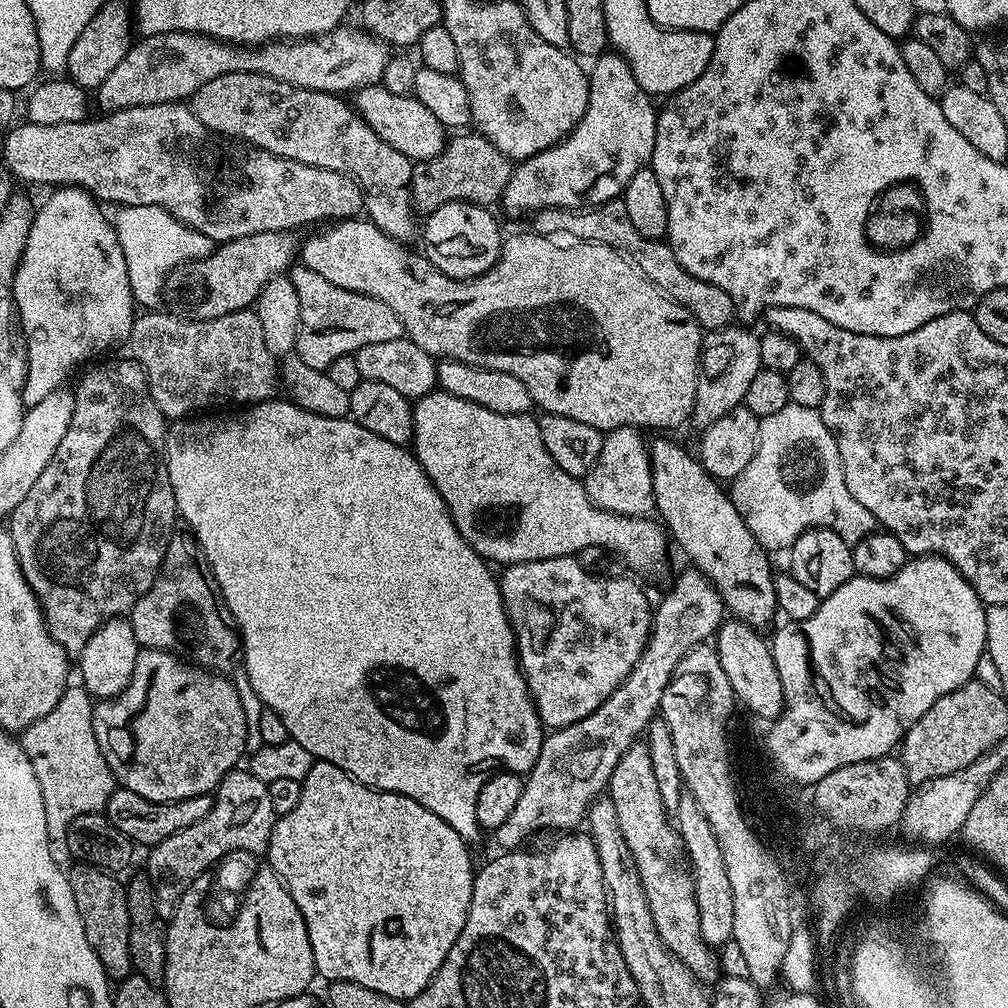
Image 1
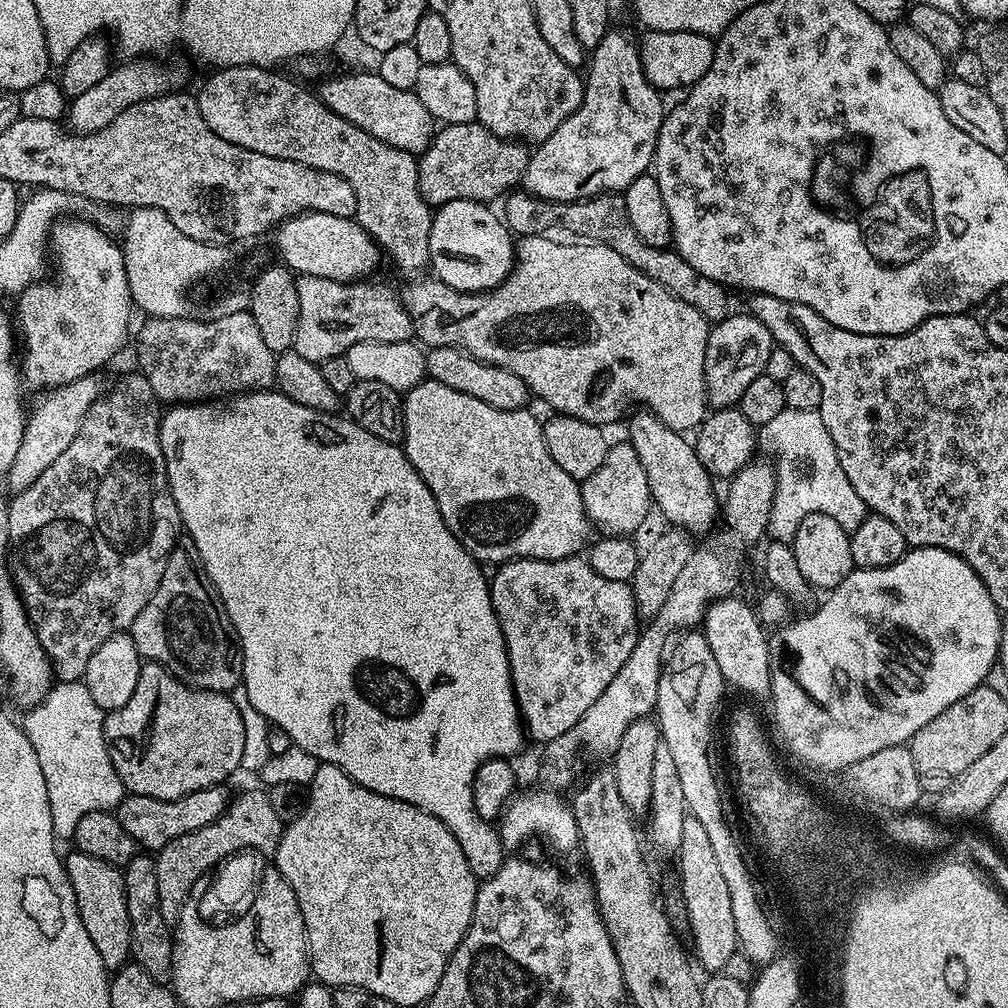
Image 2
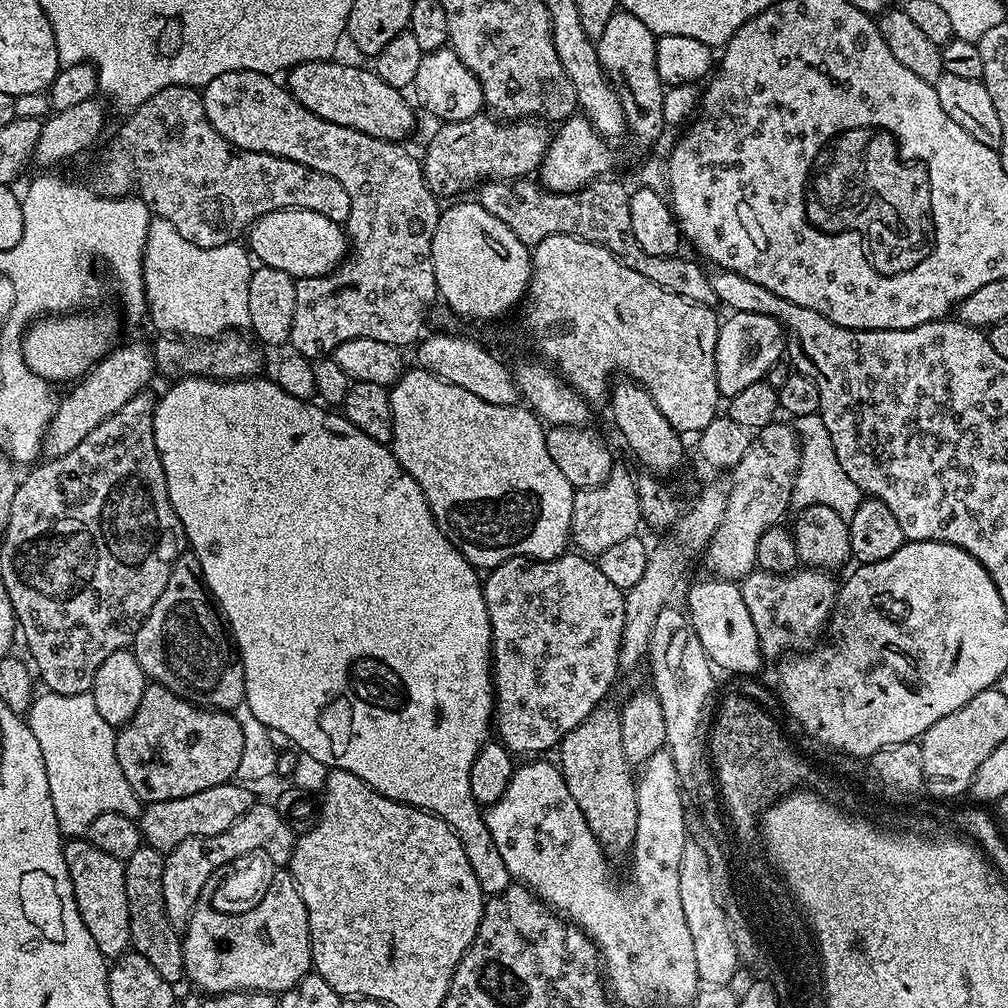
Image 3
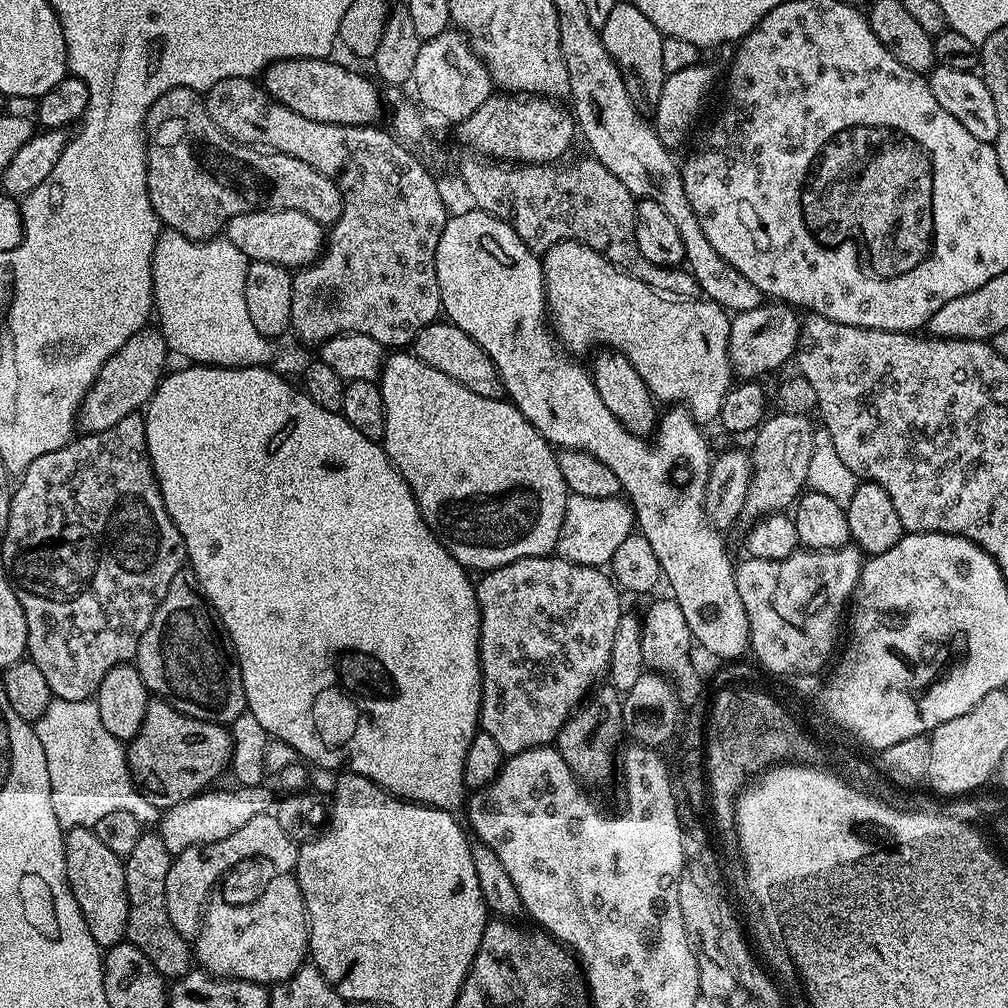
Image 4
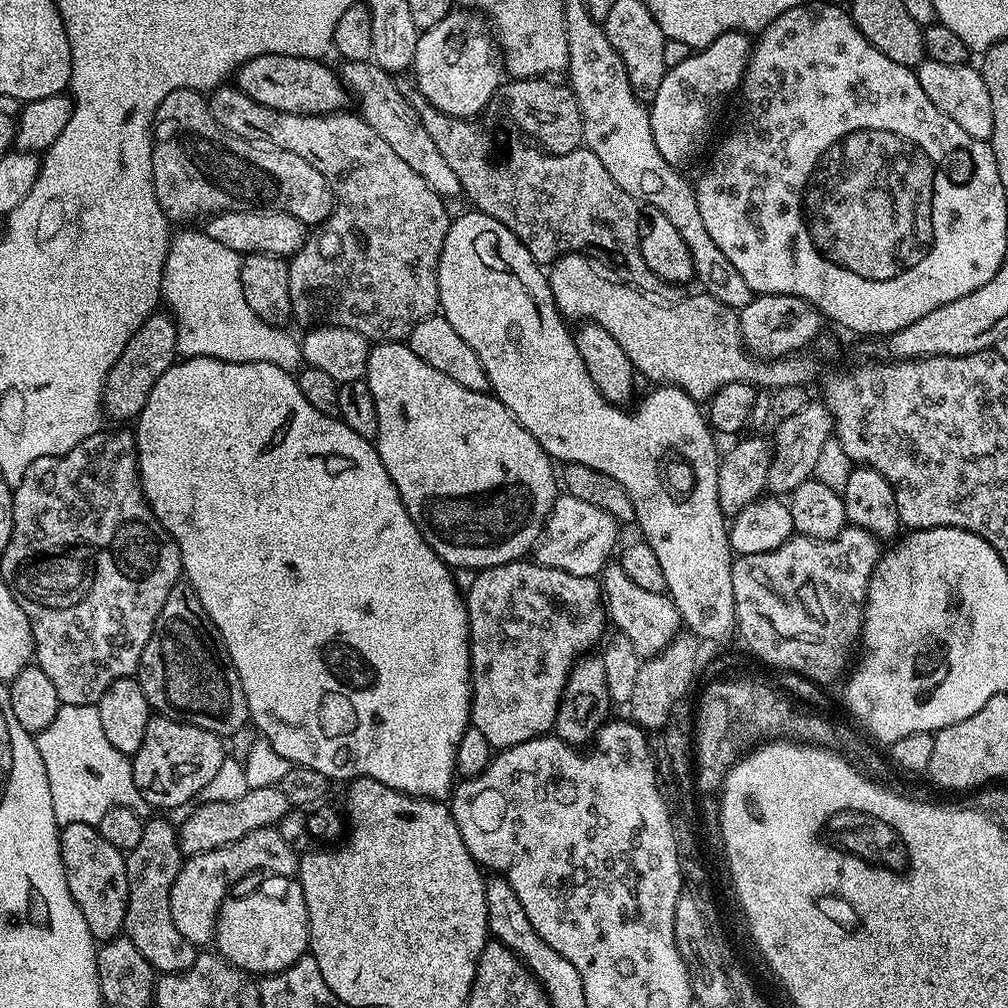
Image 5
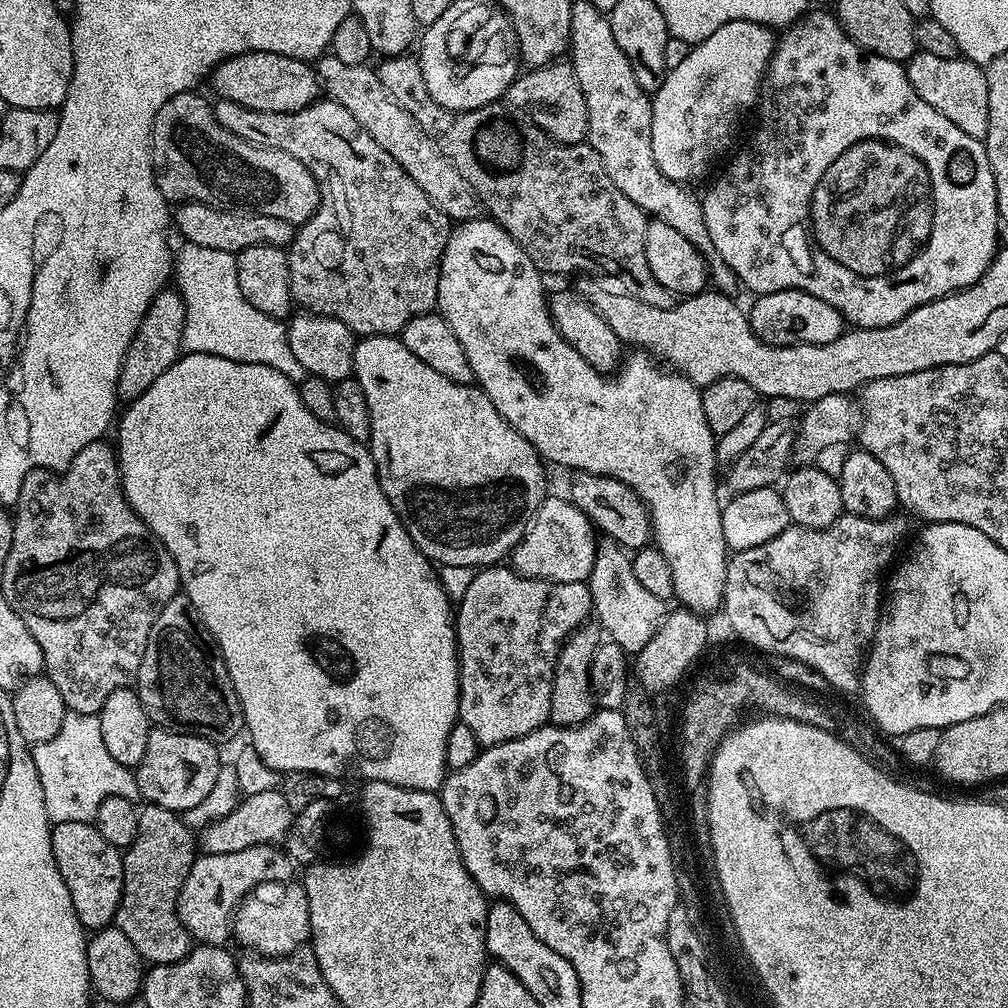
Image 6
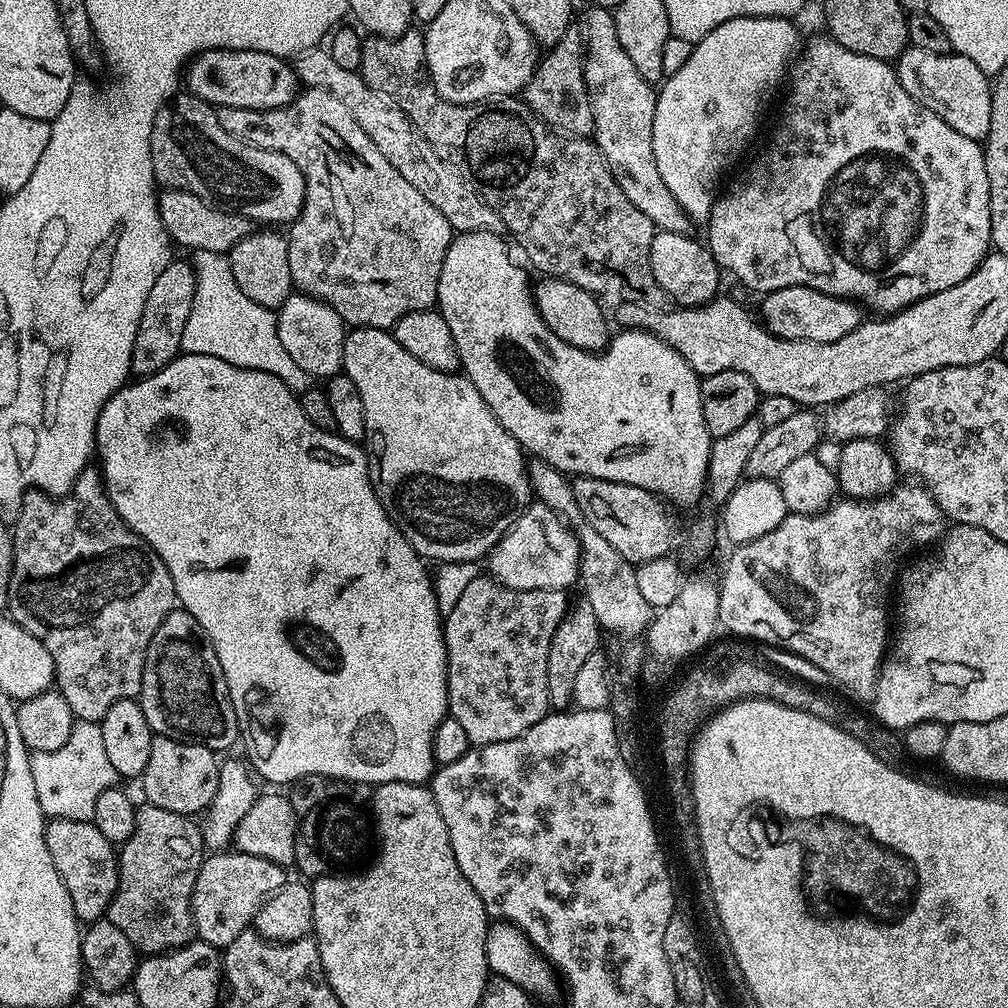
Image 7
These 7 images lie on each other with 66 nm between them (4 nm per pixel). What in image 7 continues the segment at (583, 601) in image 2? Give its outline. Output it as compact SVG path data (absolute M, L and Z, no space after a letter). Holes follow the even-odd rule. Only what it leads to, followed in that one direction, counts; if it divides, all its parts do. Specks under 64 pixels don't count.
M478 574L466 586L459 602L443 617L444 645L448 659L448 715L466 730L469 745L510 742L530 730L550 711L546 662L554 630L570 611L565 590L516 590L504 588L491 575Z

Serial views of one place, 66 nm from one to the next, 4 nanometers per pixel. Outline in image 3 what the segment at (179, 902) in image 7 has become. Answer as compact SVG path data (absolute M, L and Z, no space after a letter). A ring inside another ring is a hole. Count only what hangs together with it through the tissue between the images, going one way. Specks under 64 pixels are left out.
M141 846L130 854L130 858L124 861L124 877L126 878L126 906L130 914L130 938L131 947L166 982L170 985L179 985L179 980L185 979L184 974L184 946L181 933L170 926L170 918L166 918L166 906L162 898L162 870L164 869L165 853L147 846Z

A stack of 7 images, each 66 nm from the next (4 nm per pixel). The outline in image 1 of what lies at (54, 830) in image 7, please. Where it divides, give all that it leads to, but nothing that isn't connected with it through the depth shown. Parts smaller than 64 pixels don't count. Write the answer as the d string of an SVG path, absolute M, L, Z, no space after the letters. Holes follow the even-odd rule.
M73 863L67 869L68 881L74 890L74 902L78 902L78 914L82 914L82 922L86 926L86 938L90 938L90 946L94 946L94 954L98 954L98 962L106 970L109 981L119 982L133 975L130 958L130 914L126 914L125 885L119 884L117 877L89 864Z

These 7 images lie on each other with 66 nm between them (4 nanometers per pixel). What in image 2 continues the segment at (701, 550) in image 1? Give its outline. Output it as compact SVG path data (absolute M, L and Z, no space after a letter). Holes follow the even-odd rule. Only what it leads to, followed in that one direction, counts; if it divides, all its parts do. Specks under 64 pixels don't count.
M647 410L633 411L627 420L626 440L632 445L634 454L638 454L642 470L646 470L653 505L658 512L660 508L669 525L685 528L693 534L707 533L713 527L712 519L718 516L718 498L716 502L716 488L712 485L714 477L699 461L693 441L666 426L666 422Z

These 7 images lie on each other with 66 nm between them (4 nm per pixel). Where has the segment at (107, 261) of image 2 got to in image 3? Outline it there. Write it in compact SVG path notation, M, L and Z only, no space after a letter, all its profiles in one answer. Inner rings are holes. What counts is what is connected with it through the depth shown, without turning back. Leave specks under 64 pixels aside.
M88 311L49 314L29 324L22 341L24 361L28 369L49 382L75 382L85 376L97 360L104 359L117 343L116 320L104 312Z

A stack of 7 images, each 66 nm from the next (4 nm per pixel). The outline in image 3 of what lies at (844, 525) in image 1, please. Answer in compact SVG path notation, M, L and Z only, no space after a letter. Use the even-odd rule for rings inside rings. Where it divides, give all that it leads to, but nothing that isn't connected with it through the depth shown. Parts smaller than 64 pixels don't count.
M818 414L795 417L794 427L800 437L800 465L794 478L791 503L797 509L815 504L830 506L834 514L851 518L854 510L858 510L862 493L854 482L850 482L846 470L842 470L842 462L838 462L838 454L834 454L834 442L830 442L830 430L826 430Z

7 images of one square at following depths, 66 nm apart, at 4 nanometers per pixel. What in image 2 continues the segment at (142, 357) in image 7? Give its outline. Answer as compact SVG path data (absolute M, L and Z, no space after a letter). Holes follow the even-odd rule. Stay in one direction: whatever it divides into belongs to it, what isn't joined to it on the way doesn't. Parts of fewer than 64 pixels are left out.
M95 375L83 376L60 388L53 388L33 412L31 409L24 426L22 444L18 446L18 454L14 454L14 466L10 466L8 471L6 483L13 493L31 486L38 474L42 474L42 470L46 470L46 466L50 466L54 458L58 458L58 454L62 454L62 450L66 450L66 446L74 442L86 414L102 395L102 389L96 379Z

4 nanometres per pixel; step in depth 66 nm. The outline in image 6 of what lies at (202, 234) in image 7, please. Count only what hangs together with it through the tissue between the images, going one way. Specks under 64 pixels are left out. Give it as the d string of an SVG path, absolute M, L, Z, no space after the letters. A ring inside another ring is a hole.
M184 202L174 212L174 228L181 232L187 243L210 246L210 250L226 250L233 254L250 246L269 244L275 248L287 249L292 243L294 226L277 216L250 212L240 206L213 206Z

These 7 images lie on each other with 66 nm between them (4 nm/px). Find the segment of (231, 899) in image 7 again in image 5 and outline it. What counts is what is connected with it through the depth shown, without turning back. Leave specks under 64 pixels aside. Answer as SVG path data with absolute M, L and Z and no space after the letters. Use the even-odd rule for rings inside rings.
M276 826L259 828L246 834L246 838L238 838L238 842L187 857L178 870L178 878L174 878L174 886L170 886L170 915L174 918L174 926L178 926L186 942L197 946L211 945L216 935L216 915L224 901L229 899L233 891L231 888L243 876L260 872L295 877L299 867L300 856L290 846L286 846Z

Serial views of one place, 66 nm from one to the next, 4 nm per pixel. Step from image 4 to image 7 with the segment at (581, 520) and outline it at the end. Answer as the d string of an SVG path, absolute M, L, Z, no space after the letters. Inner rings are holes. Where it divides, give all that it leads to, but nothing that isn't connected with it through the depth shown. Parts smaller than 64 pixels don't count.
M529 503L510 530L486 557L487 571L504 588L516 590L568 590L580 575L580 541L550 506Z

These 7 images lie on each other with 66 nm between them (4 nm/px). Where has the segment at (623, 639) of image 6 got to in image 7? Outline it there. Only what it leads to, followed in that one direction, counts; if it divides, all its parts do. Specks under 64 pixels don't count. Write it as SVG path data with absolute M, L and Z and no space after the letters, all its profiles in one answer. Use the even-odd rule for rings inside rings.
M535 458L527 461L528 481L532 483L532 491L539 503L550 506L556 515L563 518L569 525L574 526L577 540L580 541L580 575L579 587L584 587L583 599L594 610L594 618L600 623L605 633L617 632L621 638L636 638L647 629L649 621L654 616L653 609L649 608L646 598L642 598L638 590L636 570L630 561L622 558L594 526L590 526L584 515L578 510L578 502L574 502L572 480L565 473L544 460Z

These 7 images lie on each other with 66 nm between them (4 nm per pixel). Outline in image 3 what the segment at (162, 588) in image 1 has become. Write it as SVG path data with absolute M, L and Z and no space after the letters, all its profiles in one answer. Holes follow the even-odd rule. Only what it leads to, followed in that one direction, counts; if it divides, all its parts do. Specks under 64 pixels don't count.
M191 550L181 552L174 562L166 590L158 594L158 602L146 614L130 648L151 683L166 686L194 705L232 712L245 701L244 667L237 658L231 631L208 591L202 566Z

